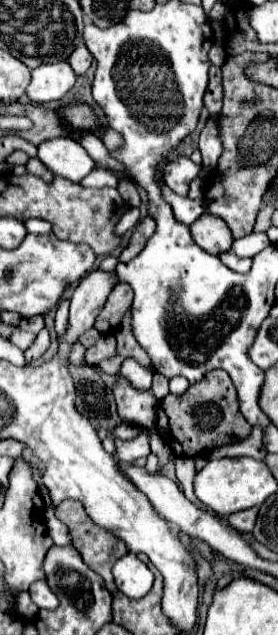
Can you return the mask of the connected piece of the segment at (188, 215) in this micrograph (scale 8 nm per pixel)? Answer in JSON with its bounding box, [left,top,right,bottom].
[161,181,207,225]

